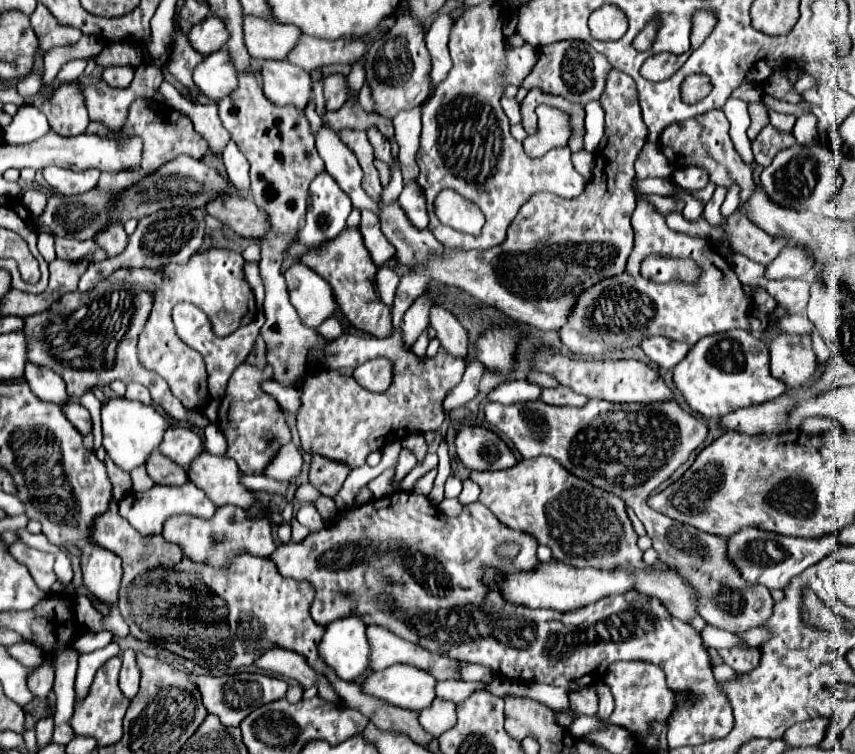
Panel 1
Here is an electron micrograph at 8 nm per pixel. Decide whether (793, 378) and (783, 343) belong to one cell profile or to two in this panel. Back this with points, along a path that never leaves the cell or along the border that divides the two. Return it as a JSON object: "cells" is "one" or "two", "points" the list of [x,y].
{"cells":"one","points":[[786,364]]}

